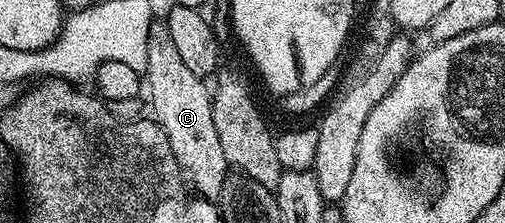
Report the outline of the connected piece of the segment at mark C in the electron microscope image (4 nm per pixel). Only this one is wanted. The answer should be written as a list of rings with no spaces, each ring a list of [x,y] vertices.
[[[157,20],[154,21],[153,25],[149,27],[149,47],[147,48],[147,94],[149,90],[149,102],[153,105],[152,117],[161,125],[163,132],[167,136],[167,140],[171,144],[171,152],[175,152],[175,160],[181,165],[181,173],[187,179],[188,185],[193,186],[198,195],[202,198],[207,198],[210,200],[220,199],[221,193],[223,192],[223,184],[225,183],[225,178],[229,173],[231,173],[231,167],[227,156],[223,152],[223,148],[219,144],[219,132],[215,130],[215,116],[213,115],[213,95],[211,93],[210,87],[205,87],[206,83],[199,76],[195,76],[195,72],[191,72],[191,68],[187,68],[187,64],[183,64],[183,59],[180,58],[179,52],[175,49],[175,44],[171,44],[171,32],[165,26],[164,21]]]

